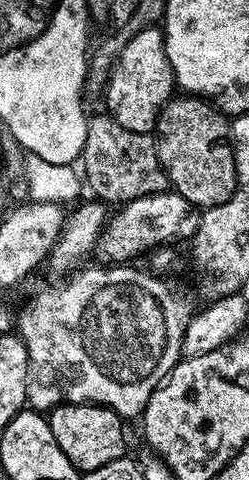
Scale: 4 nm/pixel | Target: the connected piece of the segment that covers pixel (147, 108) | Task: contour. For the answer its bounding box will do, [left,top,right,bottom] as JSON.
[105,26,175,134]

